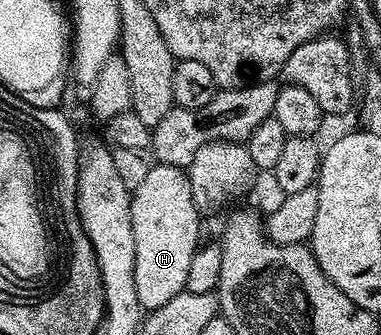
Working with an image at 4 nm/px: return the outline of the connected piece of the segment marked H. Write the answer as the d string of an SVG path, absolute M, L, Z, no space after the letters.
M152 165L141 187L131 193L135 282L137 299L144 310L165 307L173 295L184 292L189 262L201 244L199 220L201 214L194 205L186 172L178 165Z

